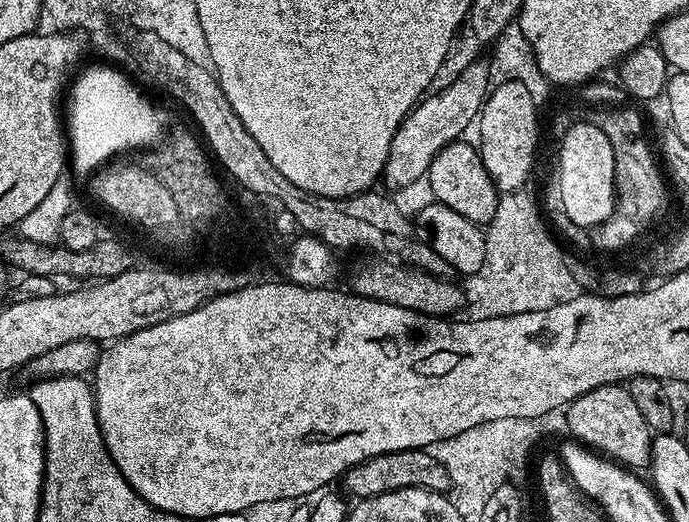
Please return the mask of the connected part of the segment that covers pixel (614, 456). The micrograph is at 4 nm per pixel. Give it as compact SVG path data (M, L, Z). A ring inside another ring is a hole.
M623 383L598 386L567 405L571 439L605 455L629 470L647 469L652 463L654 433Z

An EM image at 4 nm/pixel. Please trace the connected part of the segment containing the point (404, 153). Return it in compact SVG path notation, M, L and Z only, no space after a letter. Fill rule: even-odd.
M484 58L473 60L470 66L458 71L456 77L453 75L445 88L437 87L431 94L425 95L422 102L408 113L394 134L392 150L384 163L382 184L385 184L385 189L395 190L409 186L410 182L427 176L438 153L447 144L457 143L458 138L463 137L460 135L463 134L464 128L470 127L471 124L473 127L490 91L488 63L489 61Z

